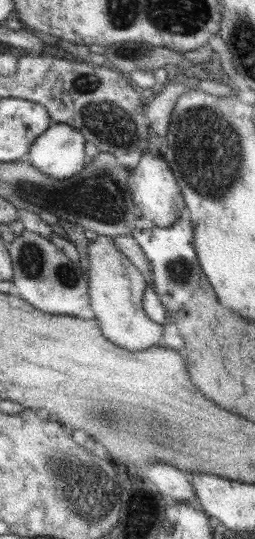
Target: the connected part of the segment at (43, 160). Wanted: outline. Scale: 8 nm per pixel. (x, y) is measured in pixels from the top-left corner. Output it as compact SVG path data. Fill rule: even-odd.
M54 122L30 145L24 160L51 179L67 179L84 167L83 135L65 123Z

